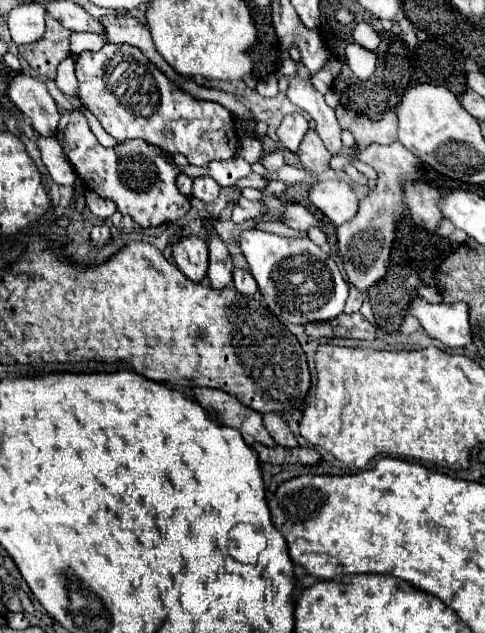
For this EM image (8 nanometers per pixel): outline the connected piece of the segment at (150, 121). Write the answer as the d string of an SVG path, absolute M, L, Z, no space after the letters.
M105 44L99 52L81 52L75 62L75 72L79 78L79 100L93 112L105 132L119 142L139 138L163 148L167 154L183 154L193 166L207 166L213 160L229 160L237 154L239 138L231 112L217 102L197 100L175 86L175 82L169 80L139 48L129 44Z

